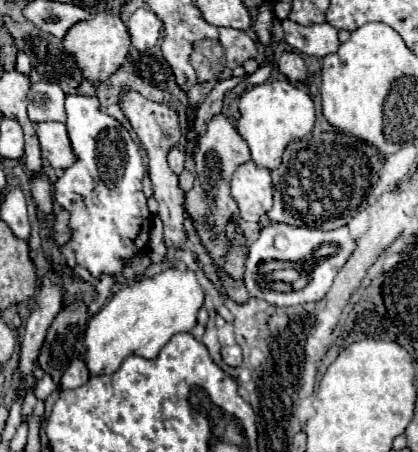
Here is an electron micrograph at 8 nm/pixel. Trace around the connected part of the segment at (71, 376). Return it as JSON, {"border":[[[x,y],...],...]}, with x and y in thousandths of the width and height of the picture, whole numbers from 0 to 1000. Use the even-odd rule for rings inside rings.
{"border":[[[177,796],[163,810],[163,819],[148,827],[139,863],[172,863],[172,858],[187,858],[191,850],[206,850],[206,845],[211,845],[211,819],[206,819],[201,801],[196,796]]]}

